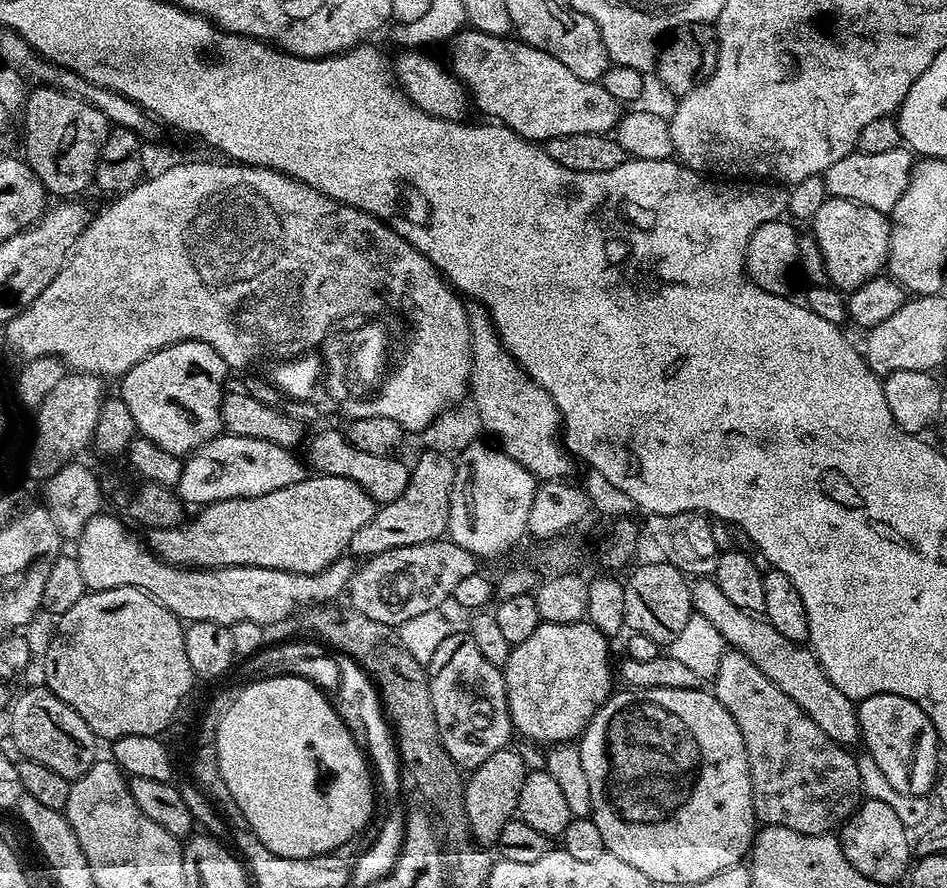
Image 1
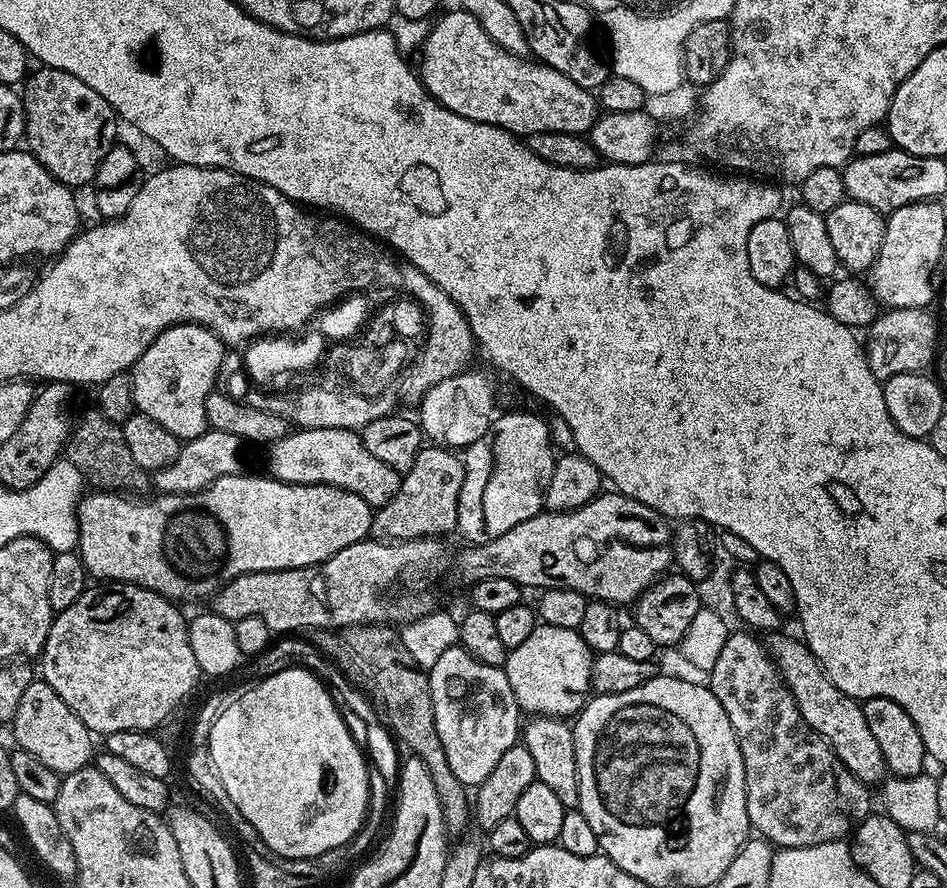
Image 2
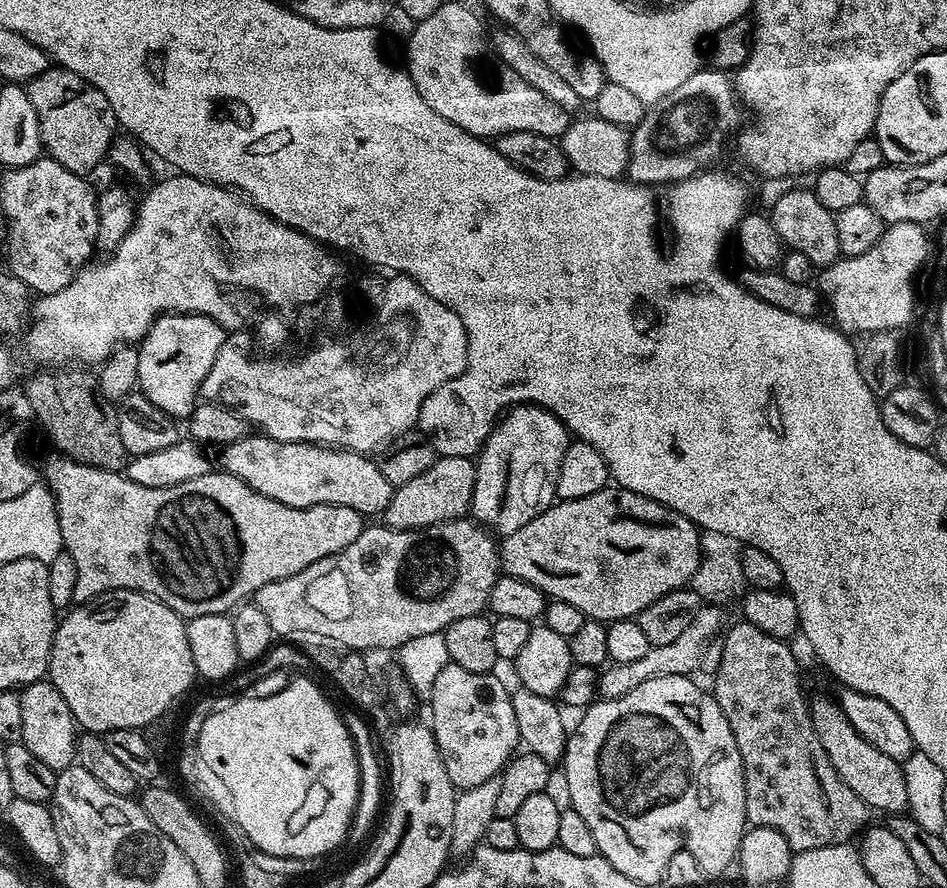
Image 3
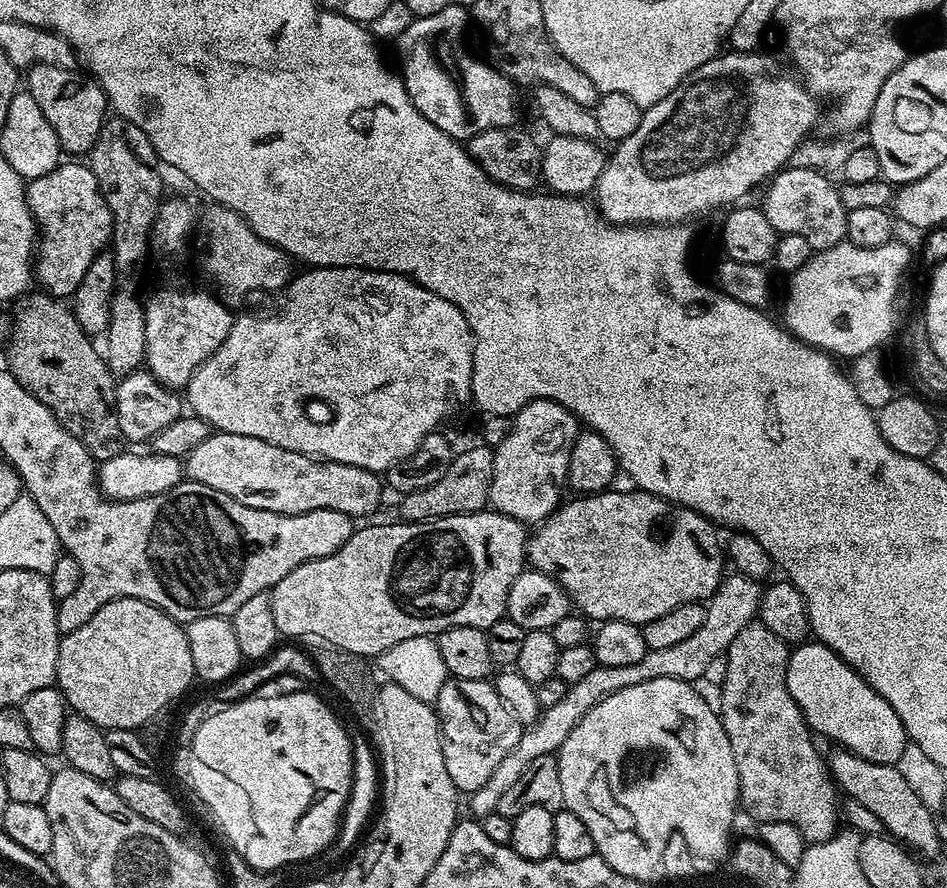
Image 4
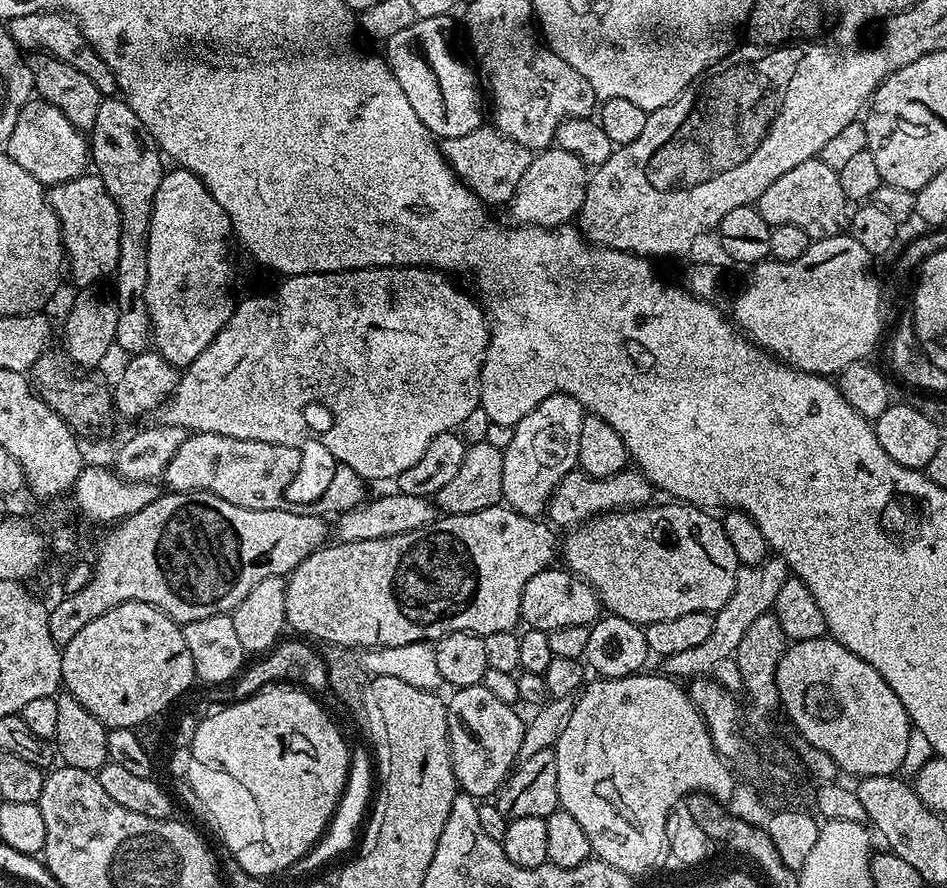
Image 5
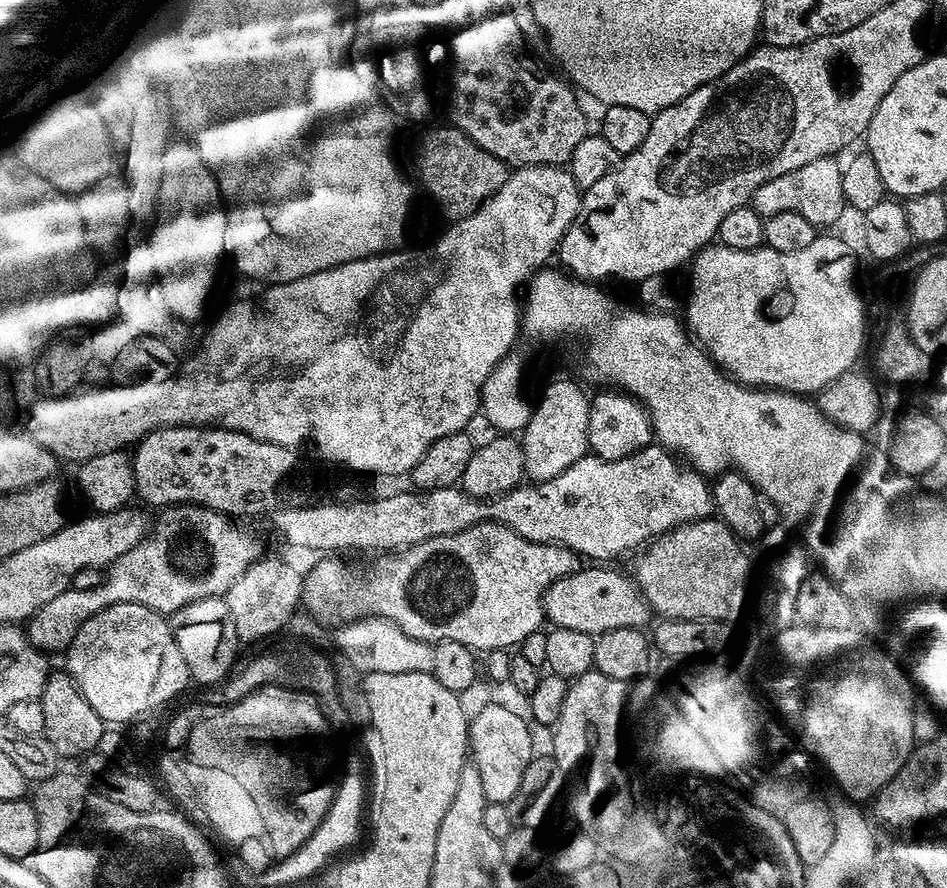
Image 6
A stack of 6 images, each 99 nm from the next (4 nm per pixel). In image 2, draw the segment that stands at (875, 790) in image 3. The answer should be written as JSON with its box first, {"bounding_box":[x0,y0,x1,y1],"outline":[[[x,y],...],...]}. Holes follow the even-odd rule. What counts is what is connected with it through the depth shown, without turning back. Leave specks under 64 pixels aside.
{"bounding_box":[767,630,888,786],"outline":[[[777,630],[767,637],[768,657],[776,664],[780,676],[786,682],[790,694],[796,700],[802,718],[821,736],[834,750],[834,754],[858,778],[869,786],[879,785],[888,772],[888,764],[882,758],[882,749],[878,746],[874,734],[870,730],[870,722],[866,722],[861,701],[853,696],[842,694],[834,682],[824,673],[823,666],[814,658],[814,654],[803,639],[783,636]]]}

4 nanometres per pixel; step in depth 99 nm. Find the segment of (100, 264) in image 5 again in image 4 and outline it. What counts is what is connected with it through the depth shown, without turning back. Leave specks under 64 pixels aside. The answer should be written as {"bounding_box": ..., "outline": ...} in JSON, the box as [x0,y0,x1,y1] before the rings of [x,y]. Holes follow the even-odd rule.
{"bounding_box":[26,162,112,297],"outline":[[[62,162],[50,174],[27,181],[26,191],[32,217],[38,225],[38,255],[34,276],[47,295],[71,297],[94,258],[109,247],[112,239],[112,211],[100,192],[91,167]]]}

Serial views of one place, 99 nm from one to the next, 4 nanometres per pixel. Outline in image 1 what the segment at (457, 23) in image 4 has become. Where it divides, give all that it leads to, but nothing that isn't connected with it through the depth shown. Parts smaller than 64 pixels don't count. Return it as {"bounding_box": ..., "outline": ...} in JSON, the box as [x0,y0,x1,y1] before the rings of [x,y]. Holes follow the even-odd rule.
{"bounding_box":[450,27,622,142],"outline":[[[469,27],[467,30],[459,32],[456,36],[452,37],[450,47],[452,47],[451,71],[454,73],[456,79],[464,85],[469,97],[474,101],[475,107],[477,104],[477,106],[488,115],[485,117],[512,128],[519,136],[524,137],[525,140],[547,142],[559,136],[565,136],[566,134],[608,134],[615,129],[616,124],[621,118],[622,105],[619,100],[614,98],[614,94],[607,92],[605,88],[595,80],[578,78],[567,66],[562,66],[562,62],[558,62],[558,58],[550,58],[550,54],[546,54],[546,50],[538,50],[534,46],[523,43],[516,38],[482,33],[474,27]]]}

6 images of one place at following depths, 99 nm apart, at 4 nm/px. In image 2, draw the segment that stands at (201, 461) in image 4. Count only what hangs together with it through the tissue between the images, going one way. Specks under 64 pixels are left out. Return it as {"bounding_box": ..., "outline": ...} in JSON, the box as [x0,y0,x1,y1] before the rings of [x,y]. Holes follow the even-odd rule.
{"bounding_box":[267,429,401,509],"outline":[[[306,429],[289,431],[267,449],[267,475],[281,485],[325,484],[341,488],[350,494],[358,494],[372,509],[386,506],[400,489],[401,473],[378,462],[370,450],[364,448],[359,431],[350,429]]]}

